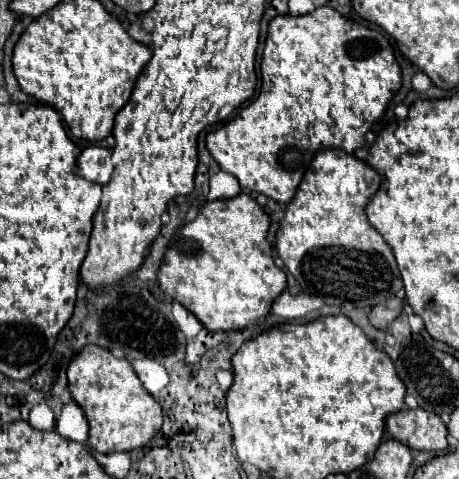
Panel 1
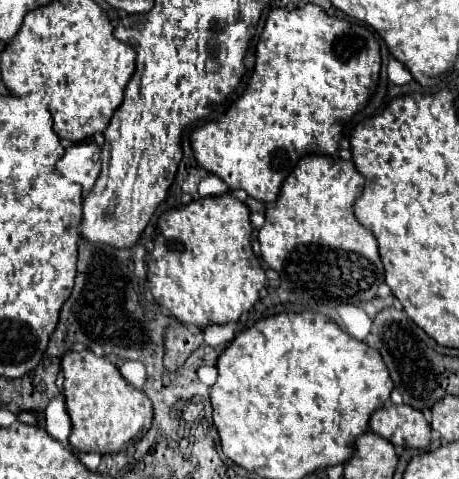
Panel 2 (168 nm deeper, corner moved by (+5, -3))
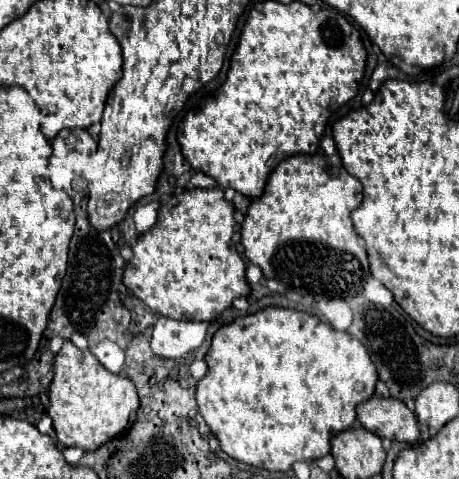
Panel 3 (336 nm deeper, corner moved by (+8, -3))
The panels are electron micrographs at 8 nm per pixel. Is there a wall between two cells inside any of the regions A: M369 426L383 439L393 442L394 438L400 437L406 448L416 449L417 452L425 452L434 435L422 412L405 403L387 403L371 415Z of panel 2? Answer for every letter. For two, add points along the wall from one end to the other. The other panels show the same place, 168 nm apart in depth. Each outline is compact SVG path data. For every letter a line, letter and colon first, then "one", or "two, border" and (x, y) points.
A: one

